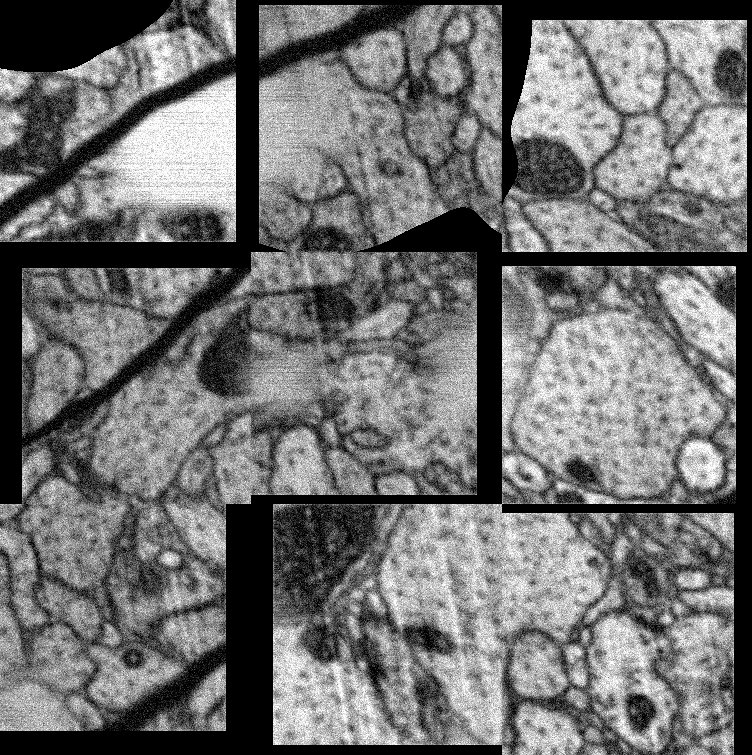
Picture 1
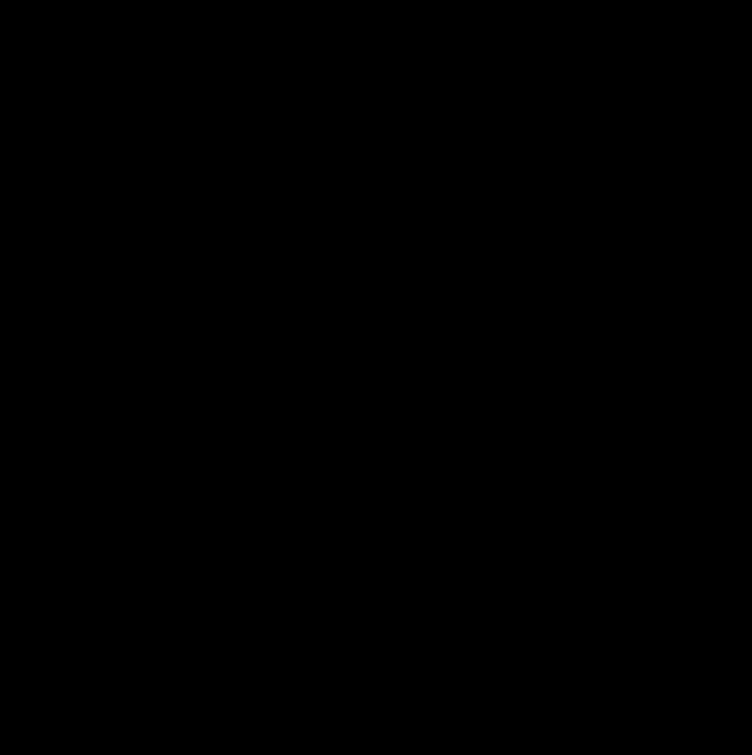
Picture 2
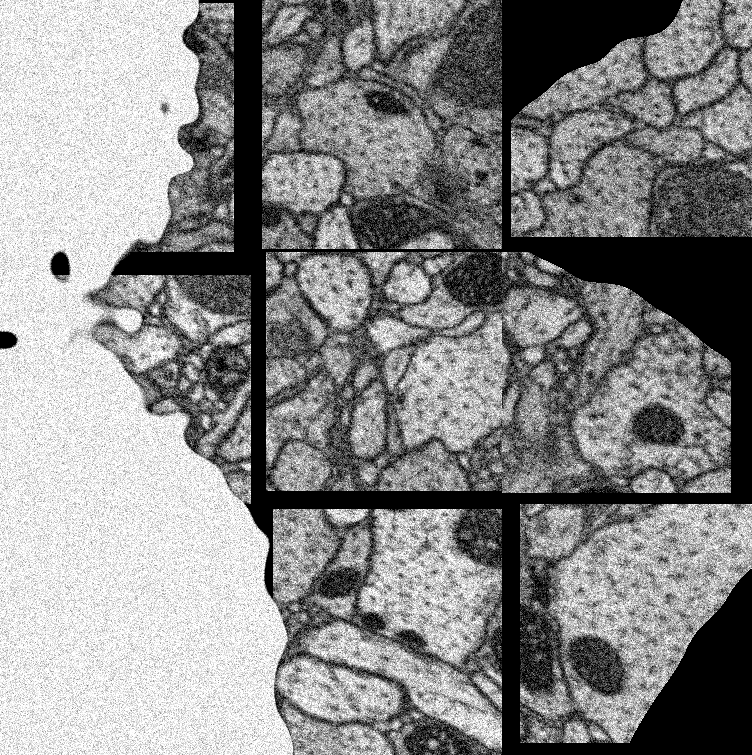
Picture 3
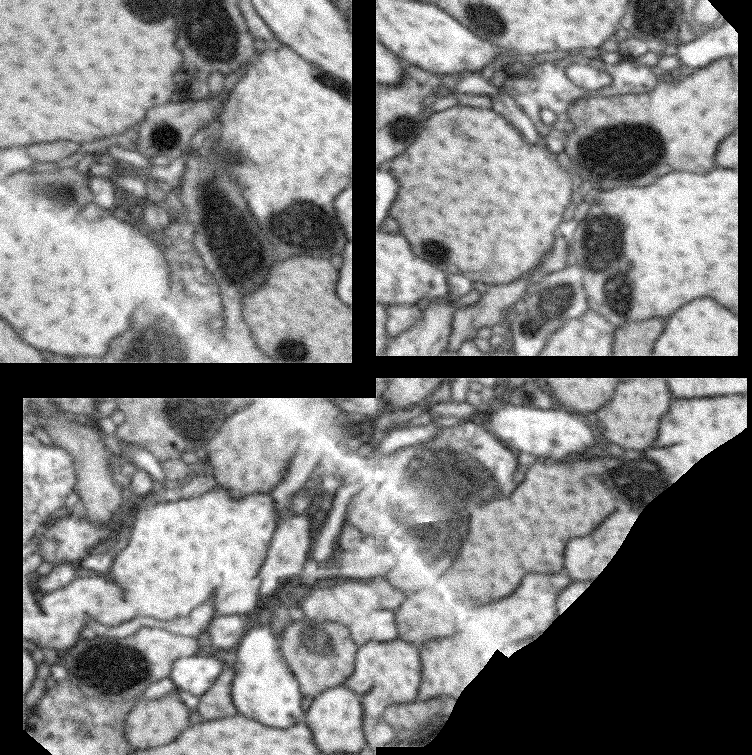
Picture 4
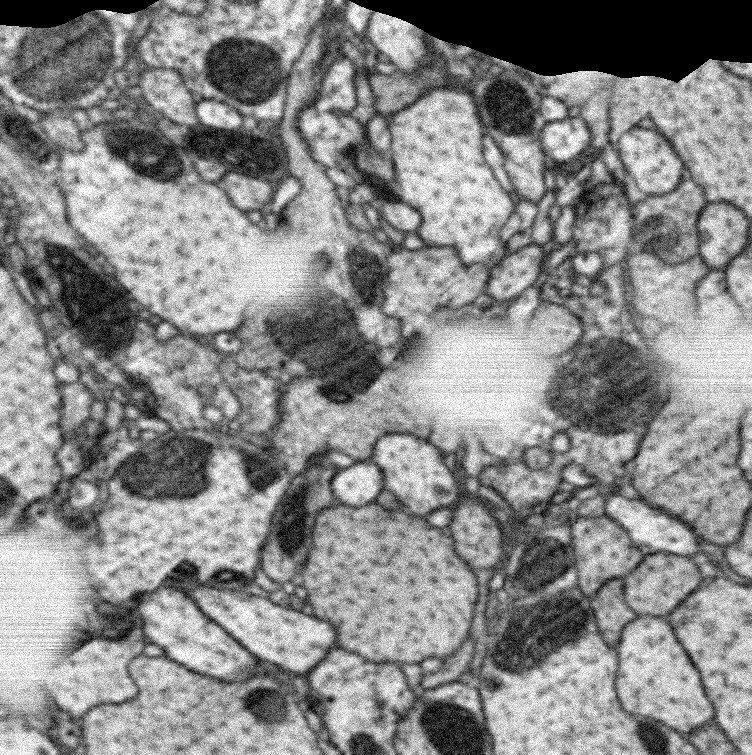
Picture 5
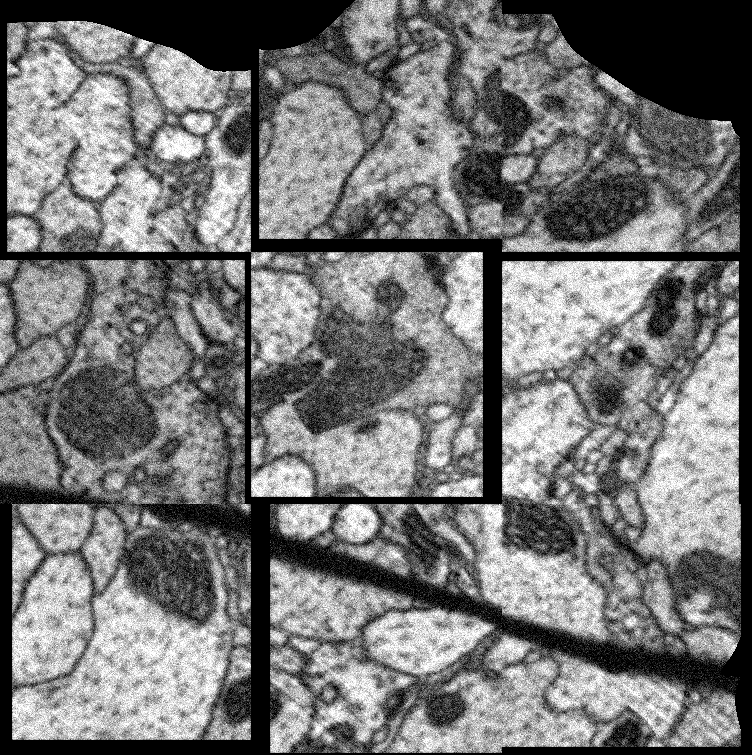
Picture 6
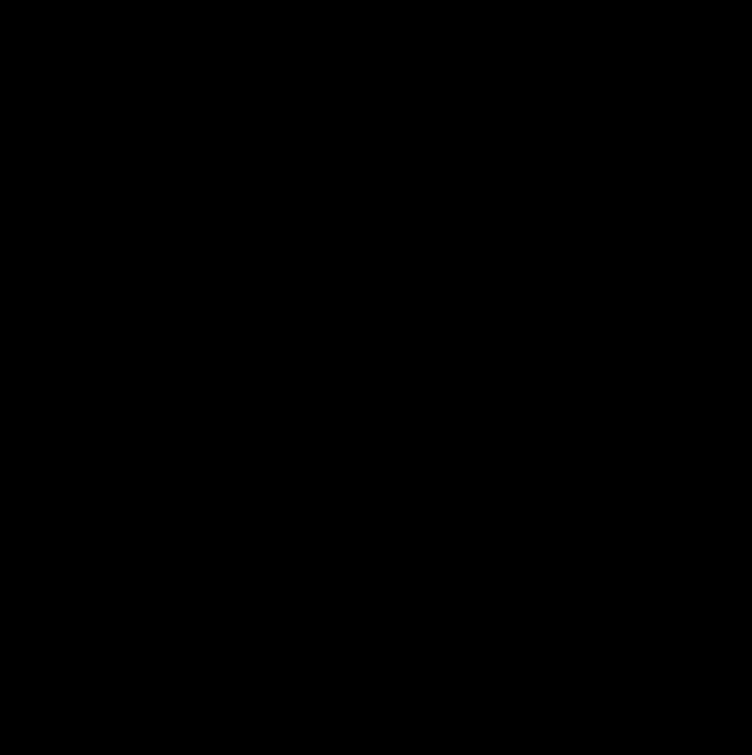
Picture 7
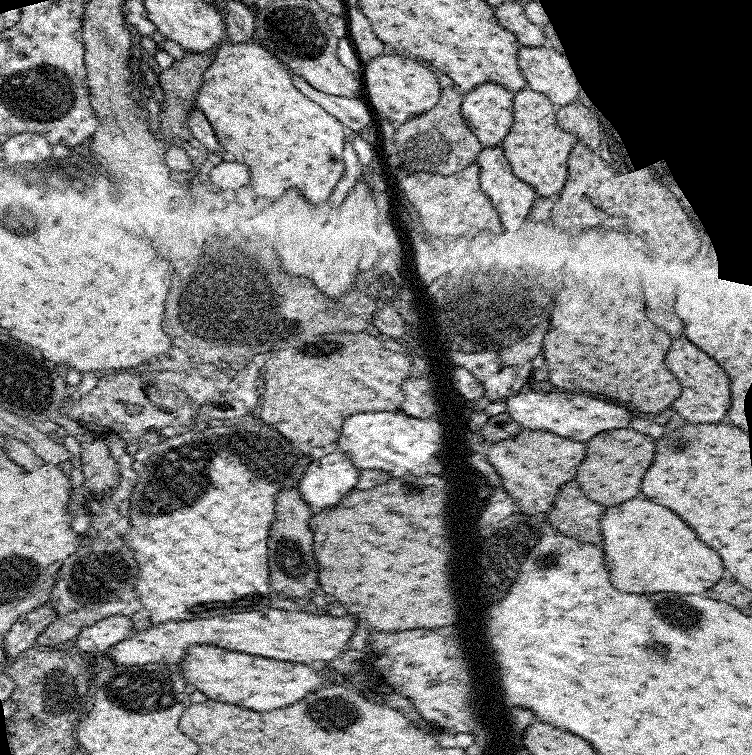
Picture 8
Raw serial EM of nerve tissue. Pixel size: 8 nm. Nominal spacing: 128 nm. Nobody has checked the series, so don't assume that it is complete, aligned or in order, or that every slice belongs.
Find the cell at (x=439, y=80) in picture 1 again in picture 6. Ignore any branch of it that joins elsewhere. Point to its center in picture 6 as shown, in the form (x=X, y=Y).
(x=175, y=145)

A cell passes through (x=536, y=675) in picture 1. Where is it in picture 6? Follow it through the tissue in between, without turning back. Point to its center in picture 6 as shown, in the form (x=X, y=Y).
(x=370, y=29)

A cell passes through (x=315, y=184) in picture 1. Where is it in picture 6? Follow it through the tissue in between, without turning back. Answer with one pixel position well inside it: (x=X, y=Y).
(x=44, y=76)

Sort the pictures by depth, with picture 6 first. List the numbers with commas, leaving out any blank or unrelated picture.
6, 5, 8, 3, 4, 1

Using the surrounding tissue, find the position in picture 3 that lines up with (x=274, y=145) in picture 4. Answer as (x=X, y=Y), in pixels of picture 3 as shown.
(x=436, y=558)

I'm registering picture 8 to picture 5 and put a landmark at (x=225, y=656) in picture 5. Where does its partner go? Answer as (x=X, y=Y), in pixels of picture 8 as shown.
(x=263, y=679)

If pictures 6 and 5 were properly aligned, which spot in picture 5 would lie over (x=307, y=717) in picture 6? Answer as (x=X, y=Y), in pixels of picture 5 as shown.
(x=399, y=729)

